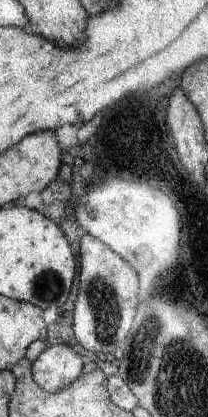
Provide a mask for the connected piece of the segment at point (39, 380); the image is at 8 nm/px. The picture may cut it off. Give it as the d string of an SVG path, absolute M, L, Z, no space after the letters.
M53 344L31 363L36 384L47 393L57 393L75 381L81 374L85 362L69 345Z

